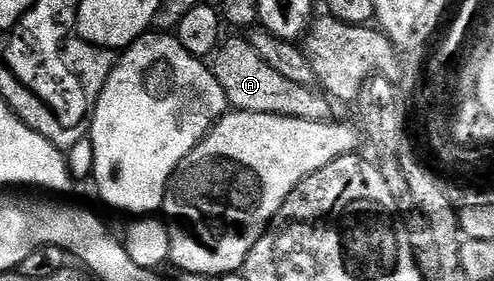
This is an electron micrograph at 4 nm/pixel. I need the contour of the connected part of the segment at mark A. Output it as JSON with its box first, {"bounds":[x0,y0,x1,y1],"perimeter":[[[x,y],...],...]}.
{"bounds":[208,37,335,123],"perimeter":[[[246,37],[223,38],[214,50],[208,66],[216,81],[220,81],[220,89],[224,89],[227,104],[235,111],[287,115],[293,119],[307,119],[317,123],[325,123],[333,116],[330,114],[333,113],[335,104],[329,95],[313,86],[296,85],[283,74],[276,73],[271,65],[261,59]]]}

